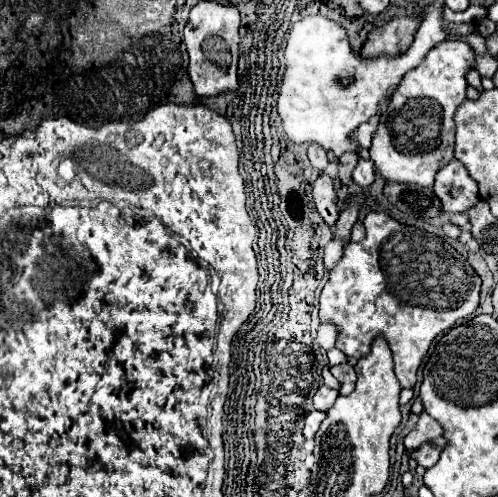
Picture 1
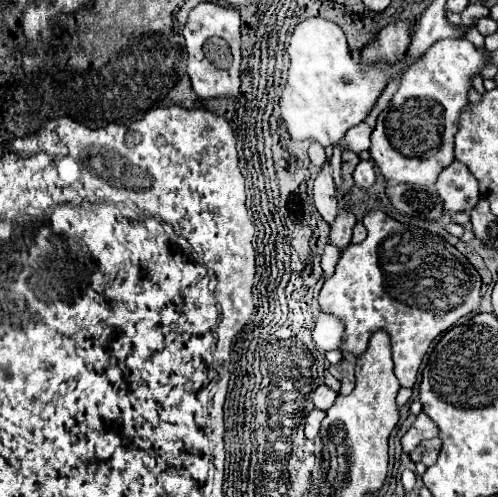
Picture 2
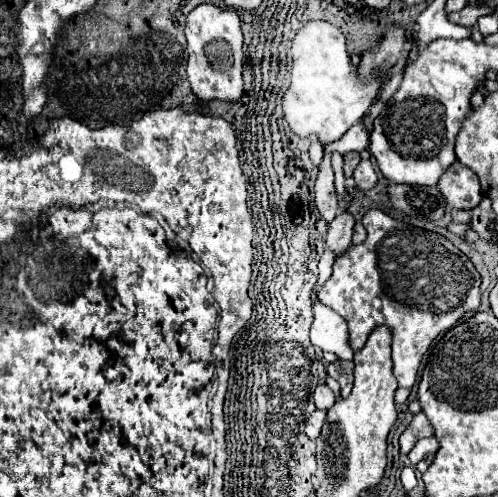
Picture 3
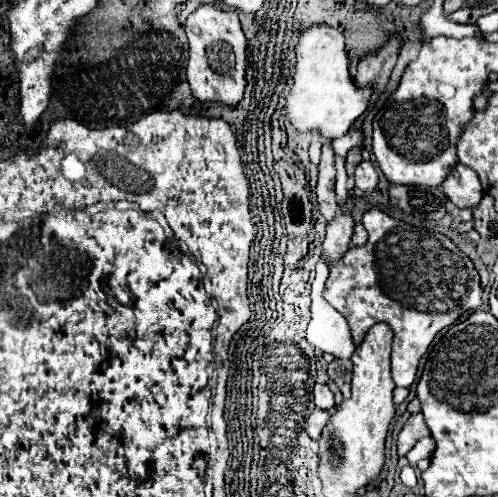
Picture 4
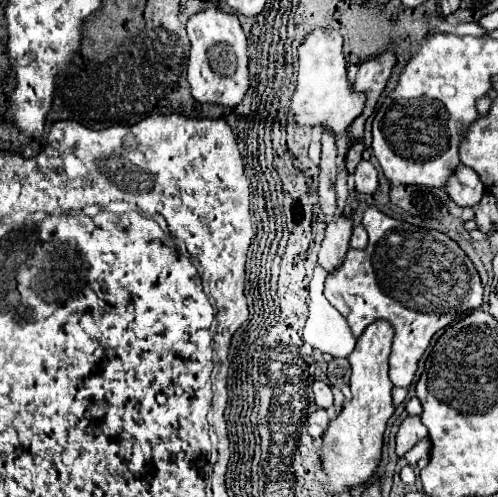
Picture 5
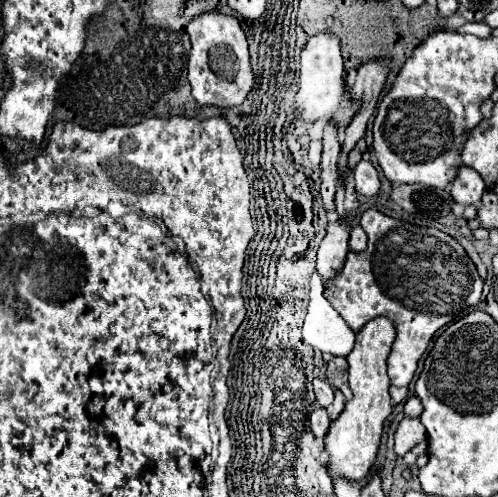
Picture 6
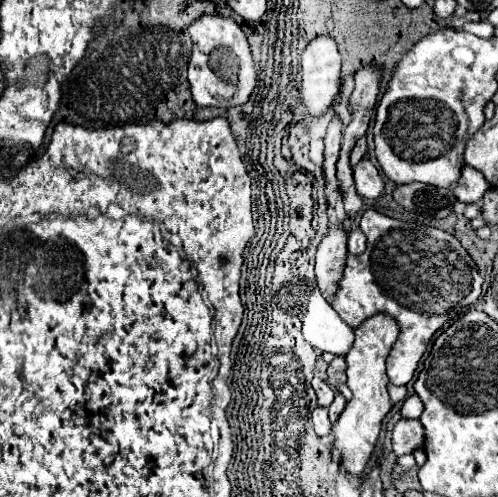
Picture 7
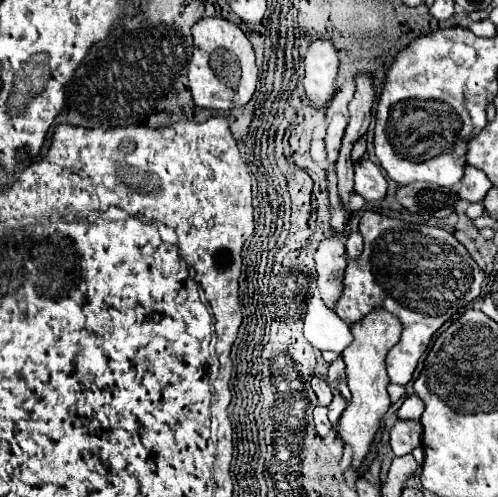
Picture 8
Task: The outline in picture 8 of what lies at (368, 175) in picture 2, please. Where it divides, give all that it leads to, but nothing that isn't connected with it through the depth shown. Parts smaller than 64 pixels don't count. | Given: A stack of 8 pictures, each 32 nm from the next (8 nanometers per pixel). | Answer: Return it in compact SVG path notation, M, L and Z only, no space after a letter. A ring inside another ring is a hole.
M358 160L354 166L354 192L360 194L362 198L376 202L382 200L388 192L388 182L372 160Z

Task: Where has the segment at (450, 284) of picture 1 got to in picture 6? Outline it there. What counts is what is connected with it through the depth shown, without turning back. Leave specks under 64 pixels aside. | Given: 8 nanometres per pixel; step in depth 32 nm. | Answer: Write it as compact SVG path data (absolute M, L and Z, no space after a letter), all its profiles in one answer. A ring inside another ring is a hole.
M376 208L362 214L360 226L368 236L368 248L360 254L348 252L340 276L332 280L324 296L354 332L374 316L394 320L398 336L388 356L388 376L394 386L408 386L436 330L480 302L482 278L458 240L442 230L394 220Z

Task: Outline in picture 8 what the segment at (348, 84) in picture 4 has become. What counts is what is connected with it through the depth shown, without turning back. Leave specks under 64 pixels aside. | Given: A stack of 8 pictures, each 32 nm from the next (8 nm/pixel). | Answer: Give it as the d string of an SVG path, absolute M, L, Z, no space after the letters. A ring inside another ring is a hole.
M318 40L308 48L304 64L306 96L312 100L312 106L318 108L328 102L330 94L334 92L334 80L338 74L338 54L330 42Z

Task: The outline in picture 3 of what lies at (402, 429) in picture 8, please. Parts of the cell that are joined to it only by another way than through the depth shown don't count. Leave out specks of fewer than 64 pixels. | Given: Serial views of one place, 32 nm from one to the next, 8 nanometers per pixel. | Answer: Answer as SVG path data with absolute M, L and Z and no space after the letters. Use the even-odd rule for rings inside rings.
M420 412L412 418L412 422L406 426L406 430L400 436L400 454L408 454L412 446L424 436L432 436L432 426L428 424L428 418Z

